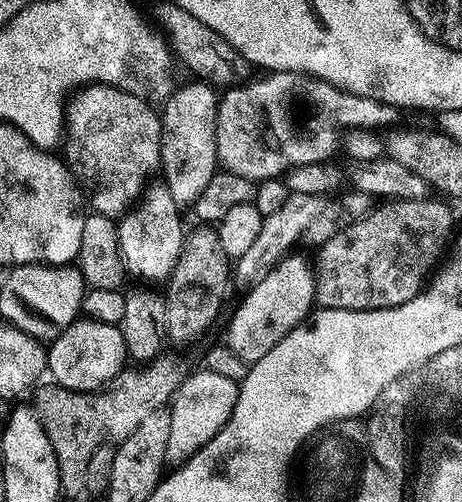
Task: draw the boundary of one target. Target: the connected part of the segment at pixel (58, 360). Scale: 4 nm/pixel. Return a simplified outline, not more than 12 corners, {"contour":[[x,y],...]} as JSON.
{"contour":[[77,318],[47,345],[51,379],[99,392],[125,371],[117,325]]}

